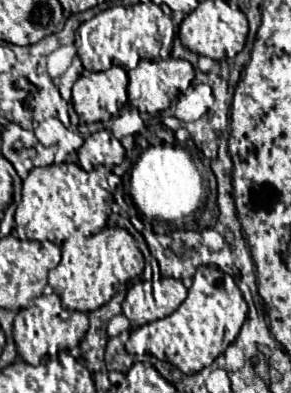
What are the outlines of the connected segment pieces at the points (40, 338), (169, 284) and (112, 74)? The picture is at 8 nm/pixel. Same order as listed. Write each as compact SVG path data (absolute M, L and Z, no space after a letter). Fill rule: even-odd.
M55 293L43 294L29 308L21 310L13 324L13 338L19 356L37 366L43 358L57 358L61 350L71 350L79 346L89 328L89 318L85 312L69 312L61 308L61 300ZM41 302L41 304L39 304Z
M137 230L133 233L138 234L135 235L136 238L139 237L137 246L141 250L145 262L151 264L153 278L150 281L142 281L140 292L133 292L134 287L128 289L122 303L122 312L132 326L142 326L175 312L179 308L179 304L185 300L187 288L183 286L181 280L163 278L159 274L155 276L155 261L157 260L151 255L142 235Z
M113 66L105 72L83 74L72 88L71 103L85 124L107 122L127 102L127 72Z

